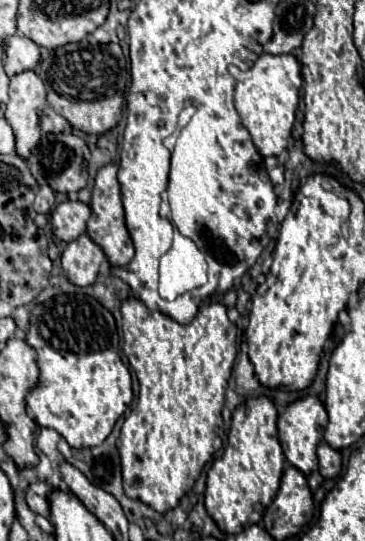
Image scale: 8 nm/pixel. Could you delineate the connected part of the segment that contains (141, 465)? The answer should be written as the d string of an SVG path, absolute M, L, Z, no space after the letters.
M128 296L122 302L124 318L124 354L134 368L140 394L136 408L128 414L122 424L118 450L122 460L124 492L128 498L138 498L150 504L158 512L174 508L180 498L194 486L204 464L214 452L222 448L222 406L232 364L236 358L236 324L228 320L228 308L222 302L210 302L200 306L198 314L190 324L178 324L168 314L144 306L138 296Z

